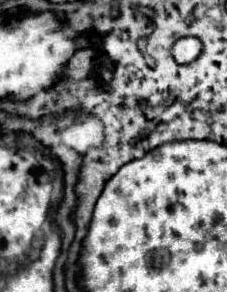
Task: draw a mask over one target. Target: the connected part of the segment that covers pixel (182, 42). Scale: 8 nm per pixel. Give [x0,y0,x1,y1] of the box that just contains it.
[173,38,203,64]

